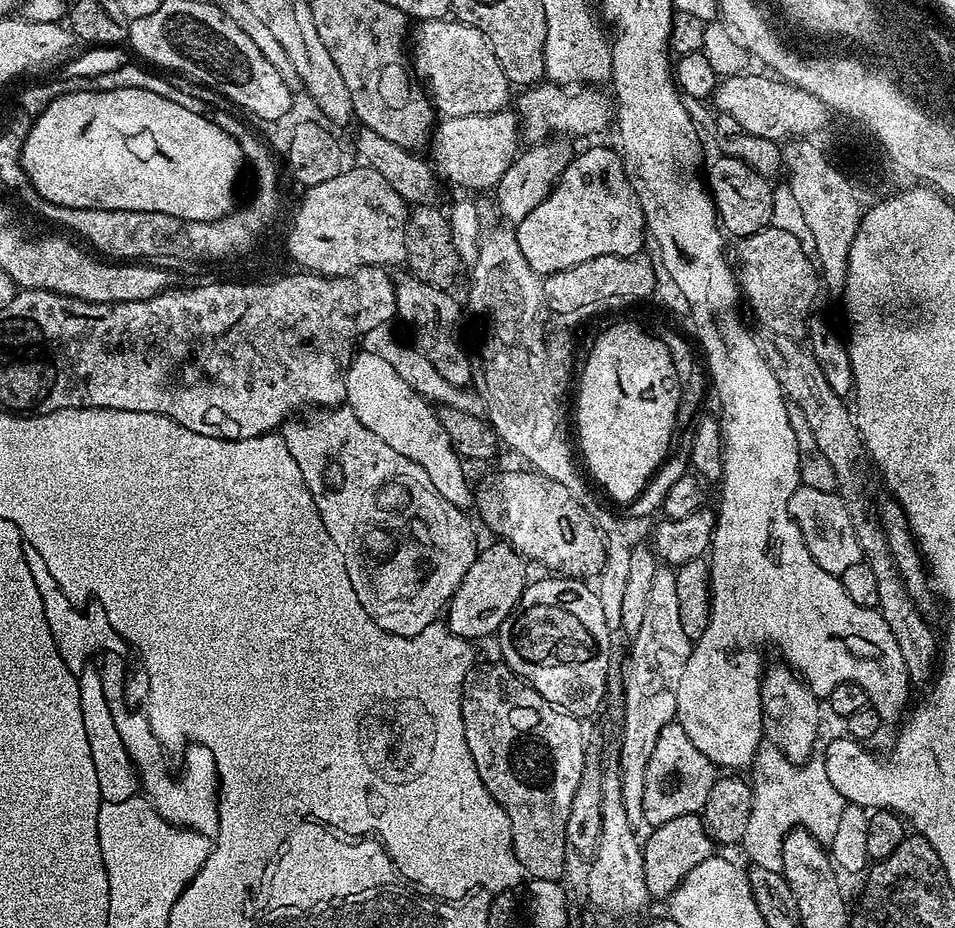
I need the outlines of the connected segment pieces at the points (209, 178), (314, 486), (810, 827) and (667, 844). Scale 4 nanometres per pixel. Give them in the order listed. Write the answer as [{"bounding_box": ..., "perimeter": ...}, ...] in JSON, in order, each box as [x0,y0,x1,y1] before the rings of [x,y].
[{"bounding_box":[20,88,242,222],"perimeter":[[[119,88],[118,90],[106,90],[105,92],[75,92],[74,94],[66,94],[59,96],[54,102],[50,102],[40,111],[39,116],[32,121],[32,129],[24,143],[24,149],[20,151],[20,165],[24,168],[24,173],[28,176],[28,181],[35,186],[38,194],[44,200],[49,200],[52,204],[61,204],[67,208],[105,208],[106,210],[142,210],[143,212],[161,212],[162,214],[170,214],[174,218],[186,218],[194,222],[210,222],[211,220],[221,220],[223,216],[227,216],[233,211],[232,191],[236,188],[236,179],[240,176],[240,164],[242,168],[242,157],[240,154],[240,143],[230,134],[226,134],[226,130],[219,128],[211,116],[203,116],[202,114],[194,114],[194,110],[186,110],[186,106],[178,106],[178,102],[170,102],[170,98],[158,98],[158,94],[150,94],[150,90],[142,90],[141,88]]]},{"bounding_box":[282,406,478,636],"perimeter":[[[337,406],[335,408],[317,407],[309,416],[304,416],[301,420],[292,418],[283,425],[282,435],[286,442],[286,450],[290,450],[290,455],[294,457],[294,462],[298,462],[298,470],[302,470],[302,482],[306,482],[306,490],[310,490],[310,498],[314,500],[314,506],[320,515],[322,526],[326,534],[330,534],[330,542],[338,550],[342,562],[346,566],[346,574],[350,580],[354,580],[356,585],[354,594],[362,594],[362,604],[368,606],[370,614],[382,622],[381,629],[386,630],[395,636],[416,636],[426,626],[430,626],[437,619],[436,616],[445,611],[446,605],[456,592],[456,587],[462,582],[466,570],[474,562],[478,551],[476,536],[472,533],[472,528],[468,525],[465,509],[454,506],[438,494],[438,502],[430,502],[430,506],[440,506],[438,510],[438,528],[444,530],[442,536],[442,568],[438,566],[436,574],[426,578],[426,584],[422,590],[410,600],[404,600],[400,608],[374,608],[370,602],[370,594],[364,594],[368,590],[366,582],[362,580],[362,572],[356,566],[356,546],[352,540],[352,530],[350,530],[350,518],[346,516],[346,508],[352,506],[352,480],[360,482],[362,490],[362,480],[396,480],[396,474],[402,470],[402,454],[394,450],[394,446],[386,446],[374,430],[366,430],[362,422],[354,414],[354,410],[347,406]]]},{"bounding_box":[740,742,846,873],"perimeter":[[[766,742],[756,752],[756,759],[753,761],[751,772],[752,808],[740,846],[741,849],[744,848],[745,854],[752,860],[750,862],[754,866],[781,873],[783,871],[782,846],[785,844],[785,838],[789,833],[796,829],[811,833],[820,843],[830,844],[832,842],[846,801],[841,798],[830,780],[826,778],[823,769],[820,769],[817,765],[815,767],[812,762],[801,764],[792,761],[786,758],[780,748]]]},{"bounding_box":[643,812,714,898],"perimeter":[[[691,812],[682,818],[670,818],[670,822],[653,827],[652,832],[643,841],[644,869],[646,870],[646,886],[649,897],[667,898],[680,885],[682,878],[698,866],[698,862],[706,862],[706,858],[714,855],[714,841],[704,823],[703,815]]]}]

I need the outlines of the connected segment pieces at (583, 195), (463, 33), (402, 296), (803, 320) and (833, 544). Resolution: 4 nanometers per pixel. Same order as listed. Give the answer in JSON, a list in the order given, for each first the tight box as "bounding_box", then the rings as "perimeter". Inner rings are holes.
[{"bounding_box":[514,147,646,274],"perimeter":[[[615,147],[612,148],[577,151],[552,193],[538,202],[538,206],[526,214],[522,223],[515,225],[514,231],[522,255],[536,272],[547,274],[566,270],[598,256],[635,256],[643,249],[640,247],[644,244],[644,236],[646,240],[644,211],[634,194],[634,186],[630,186],[621,153]]]},{"bounding_box":[410,18,510,117],"perimeter":[[[455,18],[419,21],[415,25],[414,39],[410,44],[410,63],[416,79],[426,89],[433,109],[441,117],[469,116],[470,114],[485,116],[491,112],[501,111],[507,105],[504,103],[508,100],[510,85],[502,66],[498,66],[498,58],[494,58],[494,50],[490,42],[476,28],[462,24]]]},{"bounding_box":[395,274,472,386],"perimeter":[[[404,274],[401,280],[395,281],[396,286],[396,316],[404,324],[412,327],[411,343],[421,352],[436,368],[437,372],[446,382],[457,386],[472,384],[472,362],[469,353],[460,345],[460,312],[462,316],[462,304],[455,300],[444,288],[436,288],[433,284],[422,282],[417,276]]]},{"bounding_box":[735,226,821,341],"perimeter":[[[771,226],[758,230],[758,234],[739,237],[737,244],[740,244],[736,248],[735,260],[738,283],[747,307],[748,304],[752,307],[753,314],[772,334],[803,341],[808,335],[808,317],[814,312],[812,299],[821,280],[809,249],[794,234]]]},{"bounding_box":[788,484,861,576],"perimeter":[[[801,484],[794,490],[788,503],[788,513],[794,518],[798,530],[802,530],[802,538],[806,542],[806,550],[826,570],[835,576],[842,575],[847,567],[861,563],[858,538],[854,538],[854,526],[850,522],[850,514],[835,491],[814,490]]]}]

